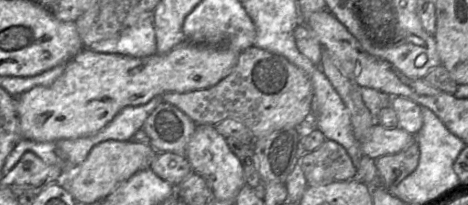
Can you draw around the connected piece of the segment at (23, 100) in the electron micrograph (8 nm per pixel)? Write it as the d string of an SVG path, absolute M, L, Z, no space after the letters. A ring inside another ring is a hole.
M184 42L166 54L136 58L119 54L95 53L83 49L69 60L63 73L50 86L36 86L16 98L22 138L37 142L76 139L91 136L103 129L123 108L140 106L167 92L191 92L215 86L236 66L240 52L227 47Z

